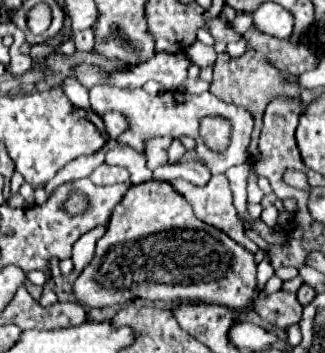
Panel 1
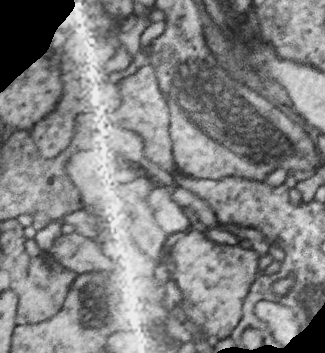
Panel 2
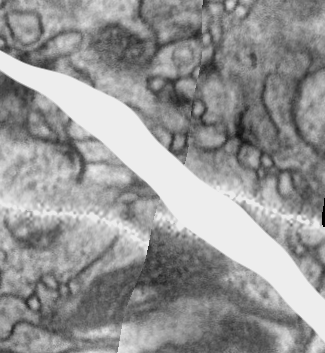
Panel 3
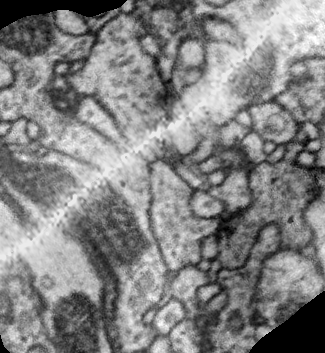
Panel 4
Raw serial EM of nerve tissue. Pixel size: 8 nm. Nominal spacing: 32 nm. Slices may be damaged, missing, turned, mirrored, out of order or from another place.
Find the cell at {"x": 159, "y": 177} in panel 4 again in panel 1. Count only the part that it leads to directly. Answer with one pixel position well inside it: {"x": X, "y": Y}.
{"x": 213, "y": 204}

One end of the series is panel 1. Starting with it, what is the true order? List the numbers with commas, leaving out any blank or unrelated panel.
1, 2, 3, 4

